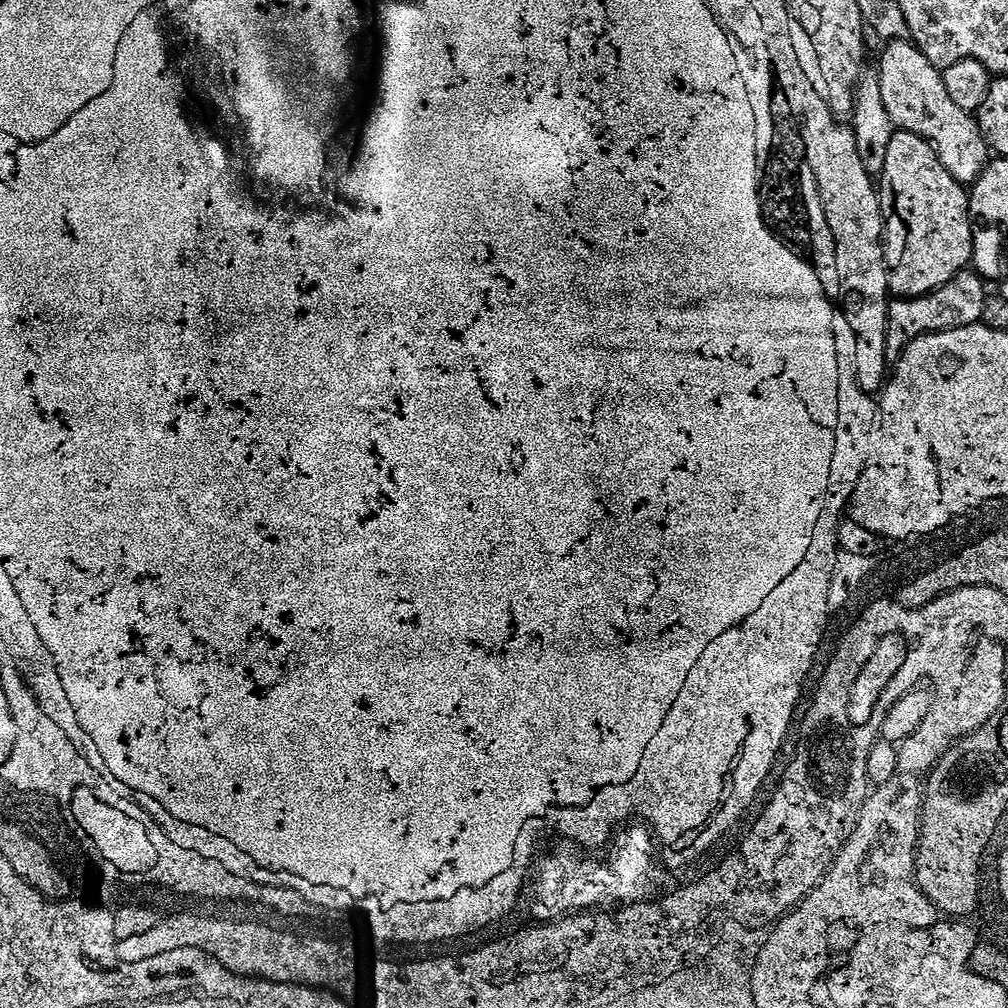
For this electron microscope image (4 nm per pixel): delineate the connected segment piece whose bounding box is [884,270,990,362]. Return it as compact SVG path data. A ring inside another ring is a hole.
M965 270L959 272L946 286L934 290L925 296L919 296L913 300L896 298L887 305L886 319L888 321L888 332L886 333L886 351L884 357L890 362L900 359L900 355L919 336L925 336L931 332L942 330L958 330L962 326L974 326L980 323L982 309L986 306L986 298L990 295L986 287L986 281L979 272Z

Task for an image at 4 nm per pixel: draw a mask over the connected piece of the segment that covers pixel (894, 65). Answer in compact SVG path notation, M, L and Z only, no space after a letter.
M893 40L883 45L878 75L882 86L882 103L890 114L893 129L912 132L936 149L938 158L952 177L962 185L976 183L990 163L990 149L980 134L977 117L962 110L946 94L946 82L941 69L935 68L908 40Z

